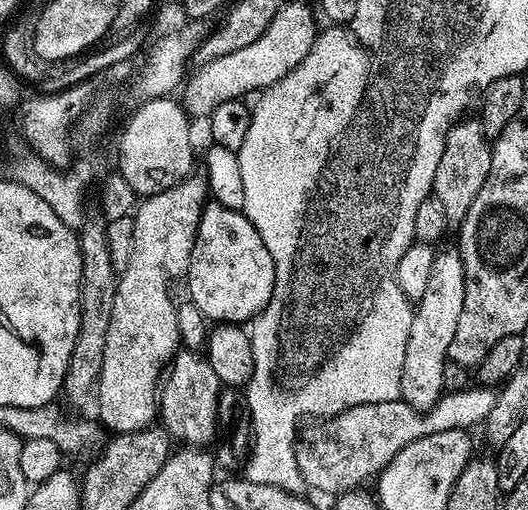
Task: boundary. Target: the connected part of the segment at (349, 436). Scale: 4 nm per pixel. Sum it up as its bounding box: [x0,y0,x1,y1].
[297,386,497,494]

